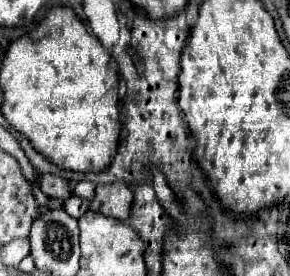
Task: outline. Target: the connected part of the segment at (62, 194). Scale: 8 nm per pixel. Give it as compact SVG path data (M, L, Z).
M36 170L36 178L40 182L40 190L52 198L58 198L58 200L66 200L72 196L70 188L68 188L68 182L64 178L60 178L58 174L42 174Z

